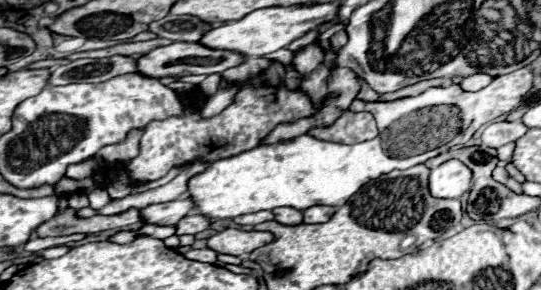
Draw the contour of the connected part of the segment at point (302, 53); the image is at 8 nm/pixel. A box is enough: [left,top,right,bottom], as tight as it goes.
[293,44,321,76]

